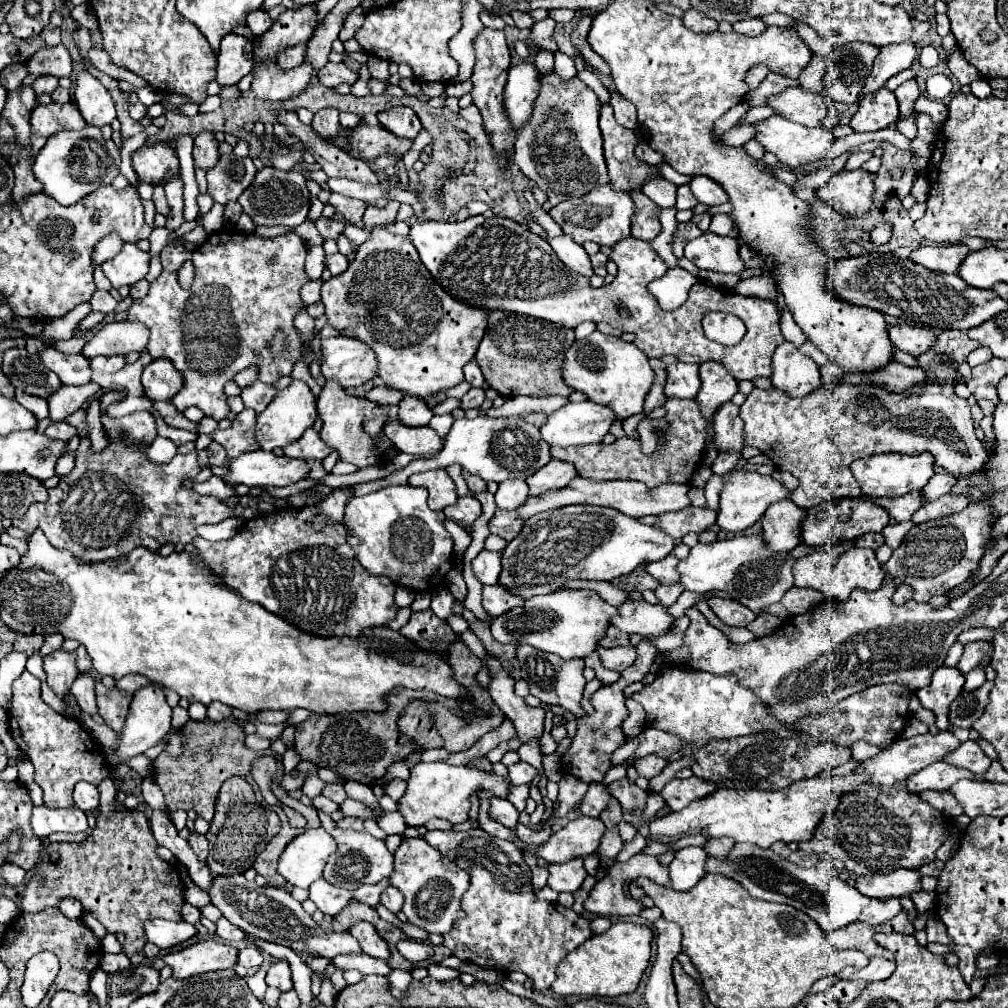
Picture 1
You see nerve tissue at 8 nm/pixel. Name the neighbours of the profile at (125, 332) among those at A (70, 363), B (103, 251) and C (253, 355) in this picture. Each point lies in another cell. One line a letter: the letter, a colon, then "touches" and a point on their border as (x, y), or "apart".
A: touches (85, 356)
B: apart
C: touches (142, 324)

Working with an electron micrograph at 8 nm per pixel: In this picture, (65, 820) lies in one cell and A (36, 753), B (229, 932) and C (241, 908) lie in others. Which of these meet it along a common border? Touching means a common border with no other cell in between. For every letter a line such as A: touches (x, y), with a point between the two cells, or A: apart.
A: touches (58, 807)
B: apart
C: apart

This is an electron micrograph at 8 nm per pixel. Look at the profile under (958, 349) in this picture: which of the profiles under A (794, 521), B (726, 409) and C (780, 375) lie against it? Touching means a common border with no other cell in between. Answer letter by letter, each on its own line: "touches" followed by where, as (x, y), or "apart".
A: touches (797, 504)
B: touches (743, 426)
C: touches (796, 396)

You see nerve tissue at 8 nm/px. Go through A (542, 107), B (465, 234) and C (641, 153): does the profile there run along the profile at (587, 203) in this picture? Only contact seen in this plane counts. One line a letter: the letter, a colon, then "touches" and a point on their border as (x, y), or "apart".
A: touches (582, 195)
B: touches (621, 240)
C: apart

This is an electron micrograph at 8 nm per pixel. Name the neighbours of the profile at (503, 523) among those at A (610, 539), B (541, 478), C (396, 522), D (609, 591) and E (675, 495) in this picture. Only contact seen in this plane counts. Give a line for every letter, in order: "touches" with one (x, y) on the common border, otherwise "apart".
A: touches (518, 533)
B: apart
C: apart
D: apart
E: touches (519, 515)

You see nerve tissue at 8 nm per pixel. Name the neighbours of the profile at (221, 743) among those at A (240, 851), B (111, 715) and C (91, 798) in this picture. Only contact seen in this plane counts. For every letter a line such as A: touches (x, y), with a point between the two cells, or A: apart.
A: touches (221, 786)
B: apart
C: apart

